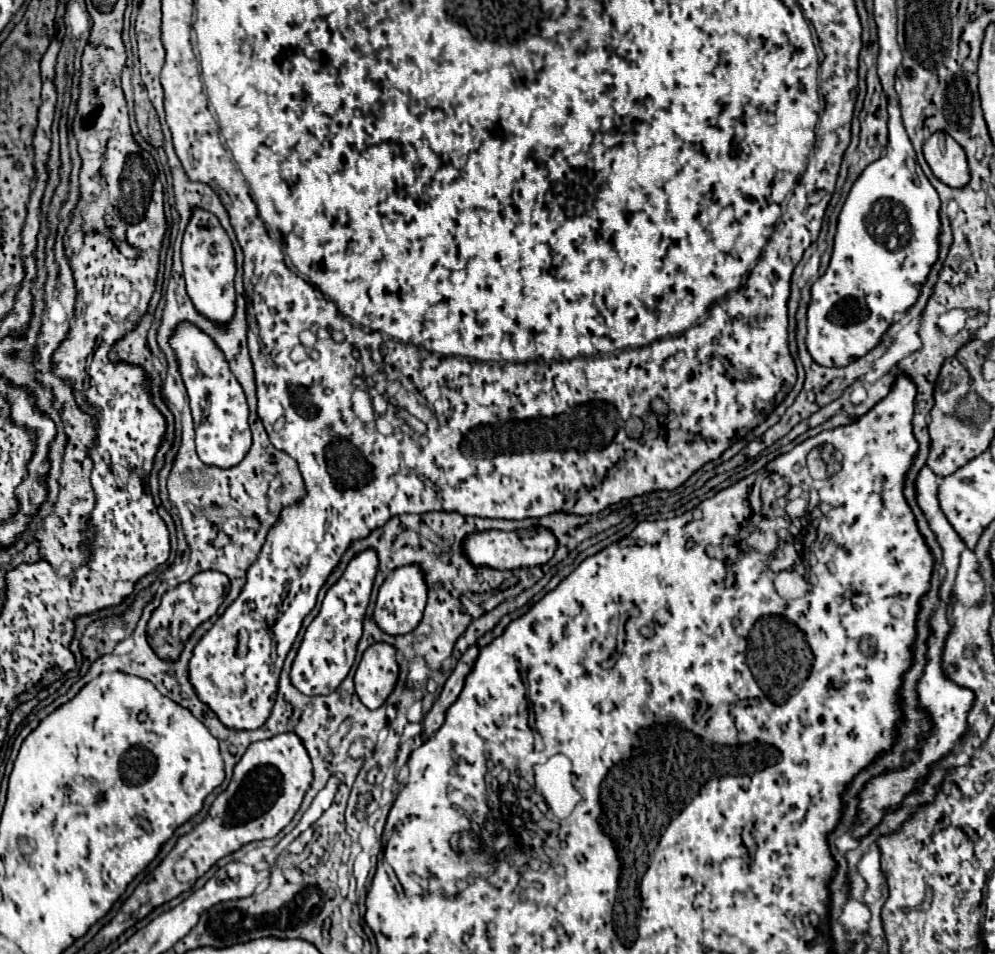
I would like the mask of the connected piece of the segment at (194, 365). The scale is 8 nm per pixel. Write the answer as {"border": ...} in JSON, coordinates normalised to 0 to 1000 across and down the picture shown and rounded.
{"border":[[[189,338],[181,340],[171,361],[177,367],[181,390],[191,417],[191,428],[195,430],[197,472],[201,482],[209,488],[219,488],[225,493],[229,493],[231,488],[239,488],[239,484],[243,484],[243,480],[247,480],[247,476],[251,474],[253,463],[249,444],[249,426],[243,405],[231,390],[225,371],[197,342]]]}

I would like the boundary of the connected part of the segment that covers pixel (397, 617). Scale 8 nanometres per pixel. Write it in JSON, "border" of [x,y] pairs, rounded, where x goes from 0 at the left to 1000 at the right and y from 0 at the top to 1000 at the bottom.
{"border":[[[420,591],[402,593],[394,600],[392,606],[386,608],[378,627],[375,649],[388,665],[410,665],[424,650],[430,627],[430,614],[426,606],[426,597]]]}

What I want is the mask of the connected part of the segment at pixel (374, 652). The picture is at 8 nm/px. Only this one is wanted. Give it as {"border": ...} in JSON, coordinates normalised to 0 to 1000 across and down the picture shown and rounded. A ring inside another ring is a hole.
{"border":[[[386,673],[374,675],[366,683],[356,706],[356,721],[362,736],[372,744],[382,742],[390,727],[396,723],[398,711],[400,711],[398,681]]]}

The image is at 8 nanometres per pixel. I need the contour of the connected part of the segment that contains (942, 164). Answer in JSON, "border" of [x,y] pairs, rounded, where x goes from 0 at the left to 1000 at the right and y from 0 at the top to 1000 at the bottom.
{"border":[[[943,136],[929,149],[929,166],[939,184],[957,197],[965,197],[975,189],[971,161],[955,140]]]}

